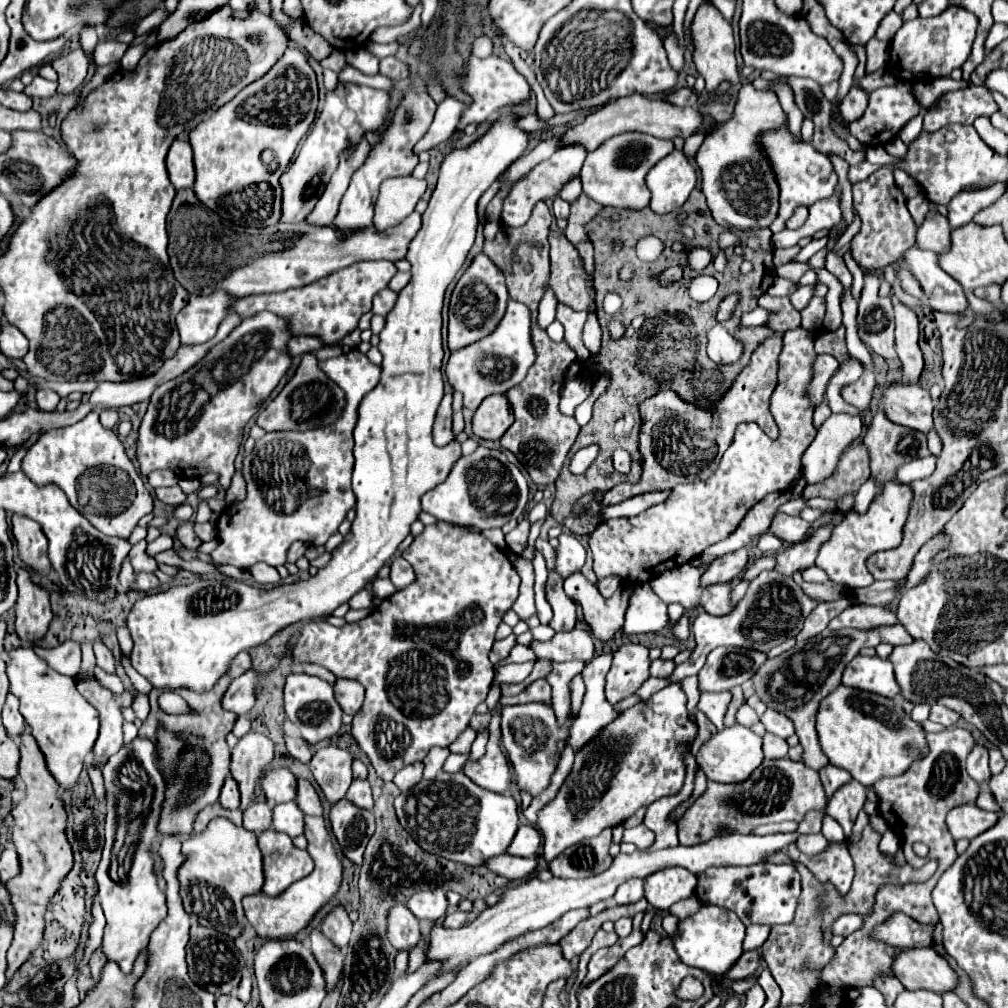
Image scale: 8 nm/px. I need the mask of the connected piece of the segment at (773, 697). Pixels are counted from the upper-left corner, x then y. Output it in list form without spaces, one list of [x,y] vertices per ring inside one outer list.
[[[900,622],[894,626],[876,626],[876,628],[868,628],[868,630],[856,630],[856,628],[846,628],[846,630],[836,630],[836,632],[824,630],[822,634],[818,634],[814,638],[798,642],[786,654],[778,656],[774,660],[766,660],[760,666],[760,670],[756,672],[754,682],[756,682],[756,694],[760,696],[760,700],[766,706],[770,706],[778,712],[784,712],[786,716],[790,716],[794,720],[796,734],[804,748],[802,762],[806,766],[820,770],[828,762],[820,748],[818,732],[816,732],[818,704],[822,702],[822,698],[826,698],[830,692],[834,692],[834,688],[840,686],[842,668],[846,668],[846,664],[854,656],[858,656],[858,652],[862,648],[878,646],[882,642],[888,642],[892,646],[910,644],[912,636],[906,632],[906,628]]]

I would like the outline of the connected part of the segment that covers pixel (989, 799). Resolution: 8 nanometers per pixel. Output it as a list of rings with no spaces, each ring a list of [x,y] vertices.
[[[982,788],[982,792],[980,792],[980,796],[978,796],[976,804],[978,804],[980,808],[992,810],[992,812],[996,812],[996,814],[1002,814],[1002,810],[1000,810],[1000,808],[998,808],[998,804],[994,802],[994,796],[990,794],[990,790],[988,790],[988,788]]]

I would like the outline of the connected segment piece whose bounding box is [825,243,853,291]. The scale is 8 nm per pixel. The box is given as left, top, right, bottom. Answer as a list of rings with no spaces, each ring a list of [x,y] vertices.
[[[850,243],[837,252],[830,252],[826,258],[825,268],[834,274],[843,285],[844,291],[851,287],[853,277],[844,262],[844,254],[849,251]]]

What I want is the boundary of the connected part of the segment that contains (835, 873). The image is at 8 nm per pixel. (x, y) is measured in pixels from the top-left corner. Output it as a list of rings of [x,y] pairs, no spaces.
[[[792,842],[790,848],[786,848],[786,850],[792,860],[806,864],[820,882],[834,884],[842,894],[846,894],[850,890],[854,866],[852,866],[852,858],[848,854],[846,844],[830,844],[816,856],[808,856],[808,854],[800,852],[796,842]]]

